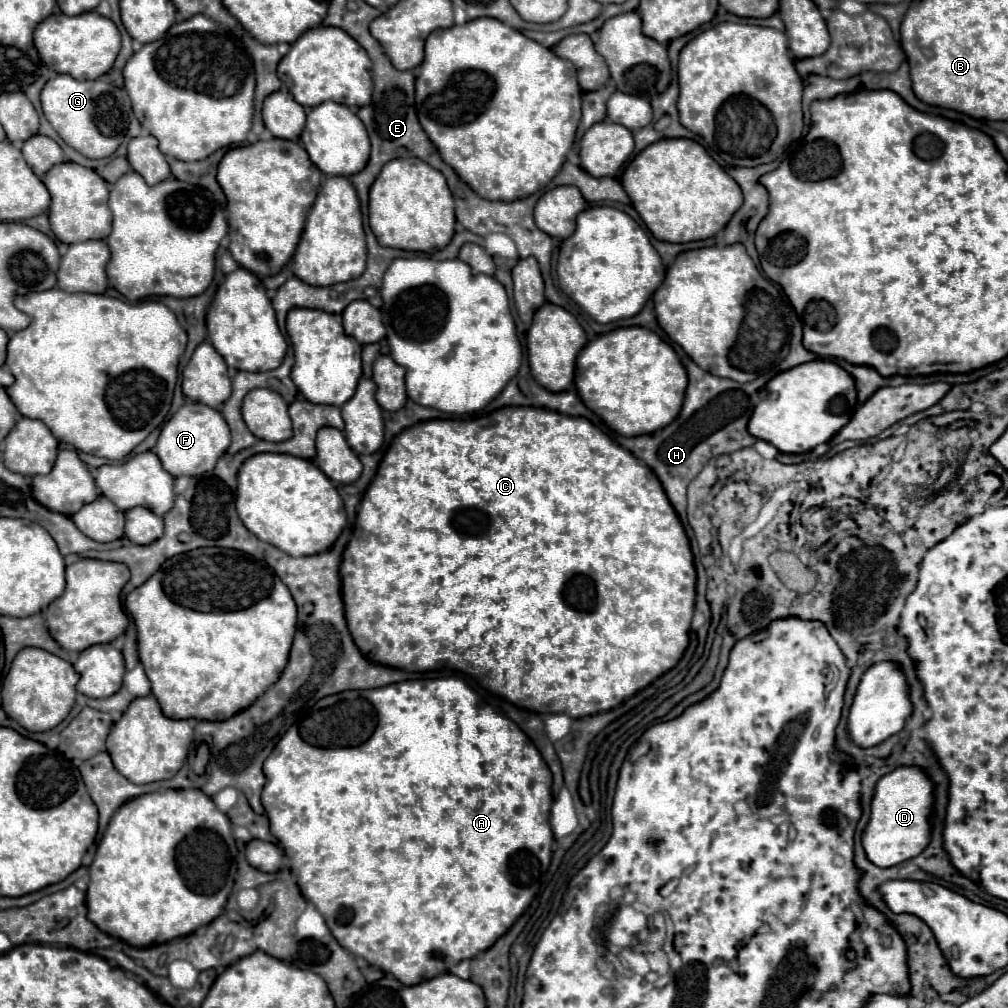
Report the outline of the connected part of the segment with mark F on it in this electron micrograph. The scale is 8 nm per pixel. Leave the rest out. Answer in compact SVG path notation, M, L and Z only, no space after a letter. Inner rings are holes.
M186 401L162 427L154 453L158 455L162 467L172 477L182 477L182 475L194 477L210 471L220 459L220 455L228 449L228 445L230 445L230 429L226 427L226 421L222 419L220 411L206 407L202 403Z

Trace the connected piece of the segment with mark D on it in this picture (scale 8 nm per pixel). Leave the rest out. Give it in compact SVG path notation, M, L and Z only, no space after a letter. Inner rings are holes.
M916 765L896 767L876 783L870 821L862 833L862 845L874 865L892 867L904 863L928 847L932 833L932 789L932 779Z

